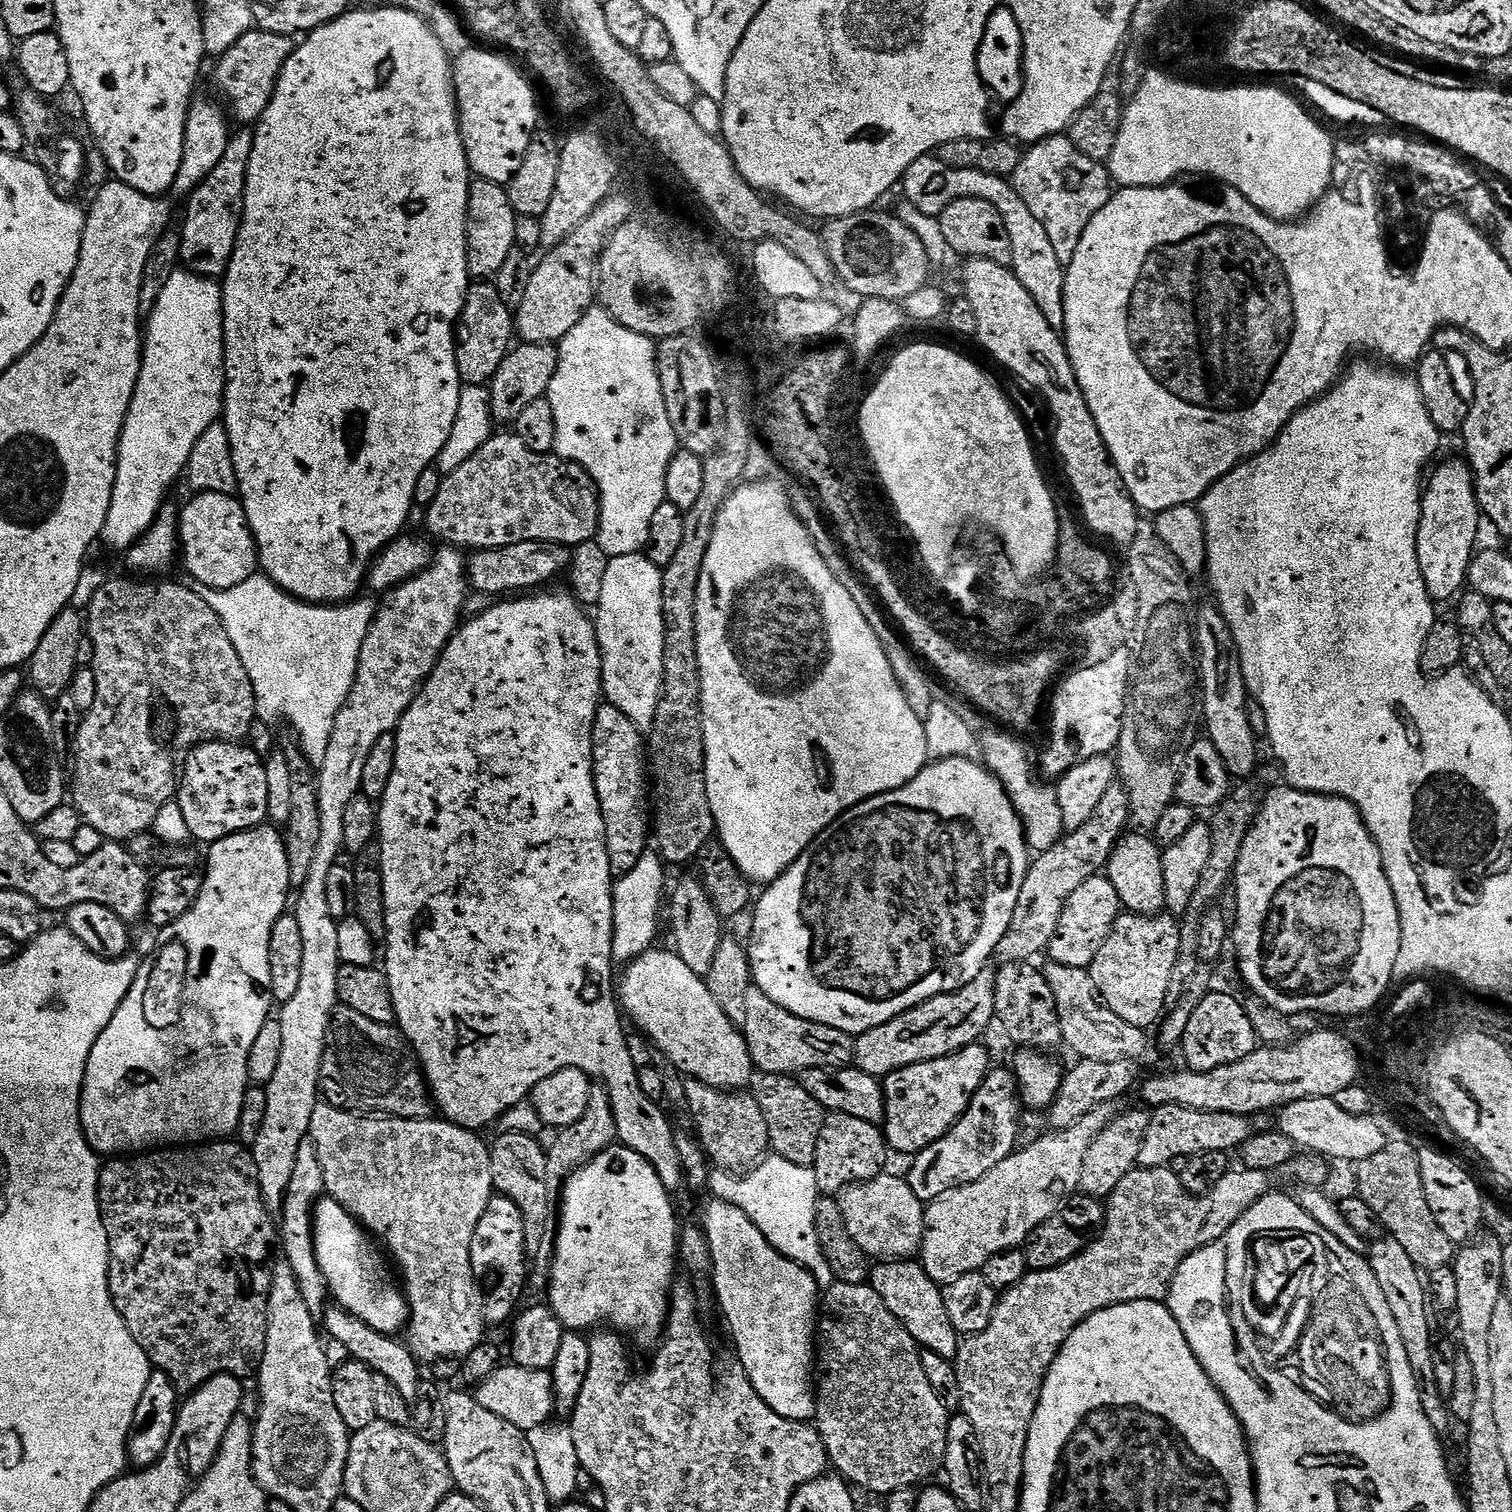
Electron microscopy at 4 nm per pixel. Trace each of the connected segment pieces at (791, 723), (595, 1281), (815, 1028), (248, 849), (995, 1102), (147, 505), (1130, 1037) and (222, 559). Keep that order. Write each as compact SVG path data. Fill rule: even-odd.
M750 480L733 488L720 507L714 534L710 538L710 550L706 550L706 562L702 562L698 578L696 629L698 666L702 678L700 713L704 719L706 794L716 819L716 832L741 874L753 885L767 886L778 879L811 846L812 839L823 828L834 823L847 808L869 800L872 796L901 788L915 778L930 759L924 720L914 714L914 710L910 710L910 702L906 702L906 694L902 694L898 678L890 666L890 658L886 658L886 650L878 634L870 622L866 622L862 610L858 610L858 602L854 602L850 590L838 582L834 570L826 566L816 543L808 535L806 526L796 517L789 489L784 489L776 480ZM820 752L824 752L824 764L832 764L832 768L820 768Z
M613 1146L608 1148L605 1152L599 1152L599 1154L594 1157L593 1160L589 1160L587 1164L580 1165L579 1168L576 1169L575 1172L572 1173L571 1176L568 1177L567 1180L563 1181L562 1189L564 1188L564 1201L559 1201L558 1204L558 1224L560 1220L560 1229L555 1229L554 1232L554 1243L556 1245L556 1253L552 1256L552 1270L548 1278L548 1287L546 1289L546 1297L547 1303L550 1305L553 1312L555 1312L556 1316L560 1319L560 1321L564 1324L565 1329L568 1330L596 1330L601 1326L611 1326L613 1329L619 1330L621 1333L629 1334L628 1332L636 1332L636 1340L641 1344L642 1347L651 1349L653 1345L657 1343L664 1335L664 1329L668 1323L668 1318L670 1315L670 1301L672 1298L672 1290L674 1287L674 1279L672 1280L672 1275L675 1274L676 1268L678 1272L678 1223L676 1224L676 1208L672 1205L672 1200L670 1197L670 1190L666 1185L662 1182L662 1178L658 1176L654 1166L646 1160L642 1156L642 1154L638 1154L634 1150L630 1148L625 1148L623 1146Z
M755 986L746 994L746 1022L742 1031L753 1065L764 1074L799 1074L806 1068L846 1068L856 1058L856 1041L849 1032L798 1018L798 1014L790 1014L790 1010L766 998Z
M261 826L251 828L249 832L239 832L233 836L227 836L216 841L207 849L208 852L208 872L203 873L204 885L202 886L202 894L198 894L198 902L194 902L194 906L186 914L182 914L182 918L178 922L174 922L170 926L159 929L156 940L156 949L140 960L140 969L134 978L134 986L130 986L130 990L126 994L126 998L122 1002L122 1006L118 1006L118 1010L114 1014L114 1018L110 1018L110 1026L106 1026L106 1030L102 1030L102 1034L98 1038L98 1042L94 1042L94 1050L90 1054L90 1058L86 1062L86 1074L84 1075L84 1089L80 1095L80 1125L84 1131L84 1136L88 1139L88 1145L92 1147L97 1154L104 1158L116 1158L121 1154L143 1154L149 1150L159 1149L161 1146L199 1146L205 1143L206 1138L228 1138L233 1135L240 1127L240 1115L242 1114L242 1102L244 1101L244 1091L250 1087L248 1079L248 1059L250 1058L250 1046L254 1046L254 1041L258 1039L258 1034L262 1031L262 1026L269 1020L274 1012L274 1001L272 999L272 991L270 990L270 930L274 930L274 922L278 922L278 918L285 915L287 906L290 904L290 896L288 900L288 892L290 893L290 866L286 858L286 846L281 829L276 826Z
M989 1067L982 1086L974 1094L968 1109L961 1114L958 1122L938 1142L915 1153L912 1169L906 1173L910 1190L921 1202L927 1202L946 1194L946 1190L973 1184L982 1178L998 1162L1012 1155L1018 1147L1020 1136L1020 1084L1011 1067Z
M178 270L170 274L170 282L158 294L158 302L152 312L146 316L146 331L142 336L142 359L140 361L140 377L136 383L136 389L132 395L132 401L128 407L128 413L124 419L124 429L120 435L120 448L116 451L116 481L114 482L114 494L110 498L110 514L106 514L104 531L102 533L103 543L108 543L112 548L127 550L136 544L150 530L150 526L160 515L161 508L165 507L164 495L172 488L176 479L181 479L182 473L187 469L188 459L194 450L194 442L210 430L210 426L221 419L224 406L224 294L221 285L215 279L200 276L196 272Z
M1053 963L1047 967L1043 969L1043 974L1053 990L1063 1043L1070 1051L1077 1052L1075 1055L1079 1059L1136 1062L1139 1056L1147 1054L1149 1033L1138 1026L1130 1026L1130 1022L1122 1022L1122 1018L1104 1004L1096 993L1089 969Z
M216 491L195 493L191 498L178 514L180 558L189 574L201 587L220 591L233 589L257 575L256 540L241 501L236 496Z

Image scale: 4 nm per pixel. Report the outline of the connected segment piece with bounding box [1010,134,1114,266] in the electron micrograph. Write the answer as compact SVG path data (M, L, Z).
M1064 134L1047 136L1031 145L1021 155L1018 170L1010 177L1010 183L1034 213L1034 218L1042 222L1058 253L1058 262L1065 266L1074 258L1074 250L1078 248L1090 218L1114 195L1114 184L1107 167L1099 160L1086 158L1086 154Z

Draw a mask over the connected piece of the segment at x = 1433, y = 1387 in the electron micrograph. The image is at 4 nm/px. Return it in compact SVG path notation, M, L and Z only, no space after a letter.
M1381 1236L1381 1240L1371 1241L1366 1259L1374 1270L1374 1278L1378 1278L1378 1286L1382 1286L1382 1294L1390 1306L1390 1314L1394 1314L1398 1334L1402 1334L1402 1346L1406 1346L1406 1358L1410 1358L1410 1370L1414 1370L1414 1382L1418 1386L1418 1400L1422 1402L1422 1410L1432 1429L1437 1434L1444 1434L1448 1428L1448 1420L1450 1421L1450 1409L1442 1390L1438 1390L1438 1381L1434 1378L1434 1362L1438 1353L1434 1343L1434 1331L1432 1332L1434 1321L1428 1310L1426 1280L1401 1243L1393 1236Z

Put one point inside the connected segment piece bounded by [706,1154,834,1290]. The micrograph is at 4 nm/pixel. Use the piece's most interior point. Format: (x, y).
(780, 1197)

